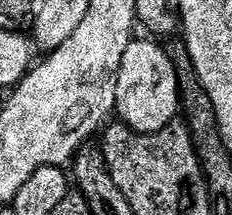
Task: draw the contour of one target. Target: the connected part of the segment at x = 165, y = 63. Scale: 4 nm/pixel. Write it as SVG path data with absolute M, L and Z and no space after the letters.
M134 38L130 42L130 46L126 46L126 54L122 54L122 66L118 74L118 90L116 91L115 115L136 132L157 132L181 115L180 79L176 73L176 61L170 52L167 52L160 45L163 43L152 38L144 39L148 40Z

